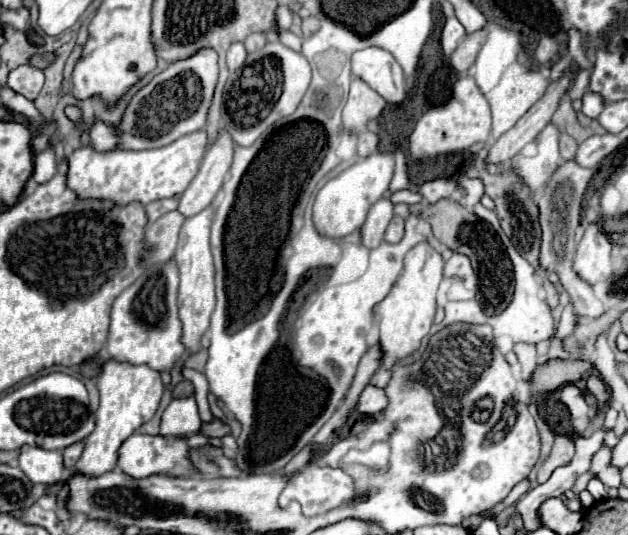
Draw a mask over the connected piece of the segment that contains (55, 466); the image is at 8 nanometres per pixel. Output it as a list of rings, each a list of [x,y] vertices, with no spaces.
[[[24,445],[20,453],[20,469],[32,479],[32,483],[52,485],[64,479],[62,451],[46,451],[40,447]]]

